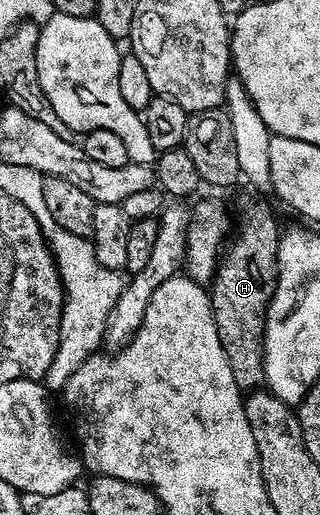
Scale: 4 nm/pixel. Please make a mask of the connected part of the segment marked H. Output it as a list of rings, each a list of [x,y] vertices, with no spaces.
[[[246,204],[242,208],[242,229],[229,241],[209,285],[212,318],[232,366],[232,378],[246,390],[254,390],[264,381],[262,335],[266,329],[266,307],[278,285],[278,237],[280,227],[274,212],[266,204]]]

